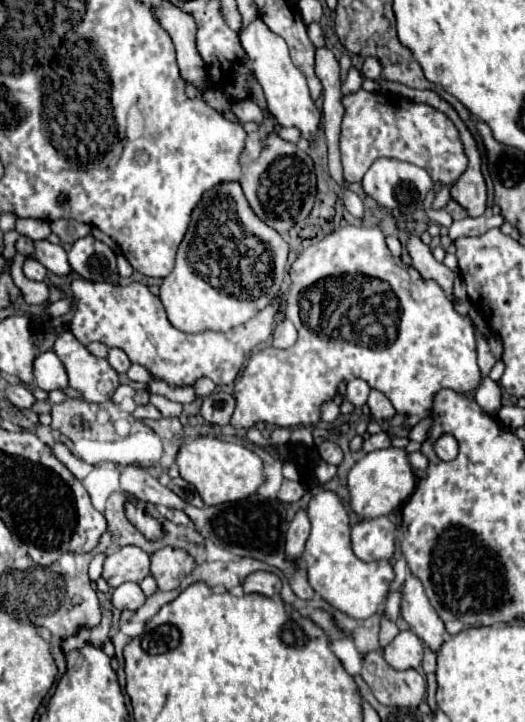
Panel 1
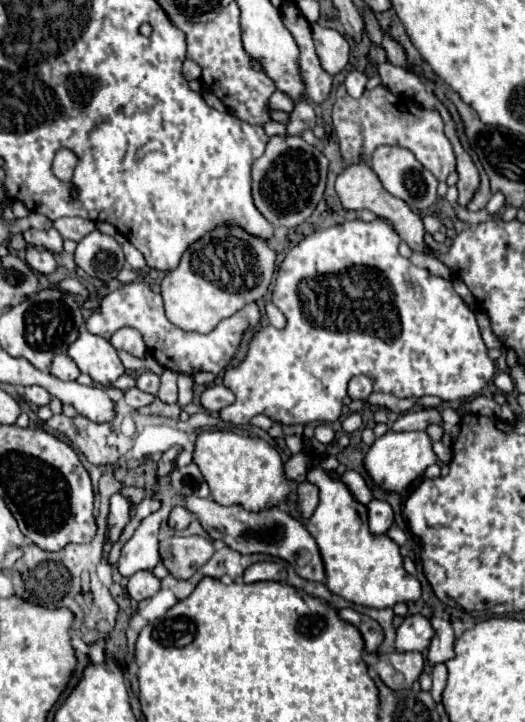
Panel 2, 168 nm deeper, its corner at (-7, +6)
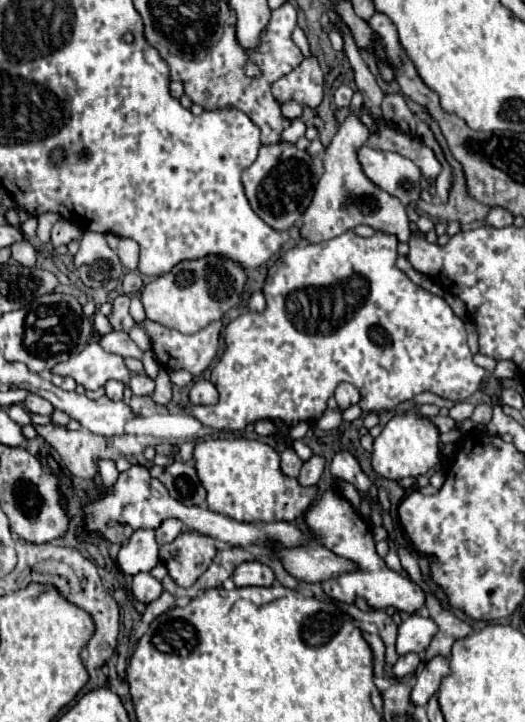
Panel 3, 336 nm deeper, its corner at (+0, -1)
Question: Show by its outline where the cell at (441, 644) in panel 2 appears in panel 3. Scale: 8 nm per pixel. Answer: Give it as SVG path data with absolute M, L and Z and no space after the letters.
M435 655L431 661L425 663L423 671L417 675L417 683L411 691L411 701L415 705L427 705L429 697L437 693L441 679L449 675L449 663L445 657Z

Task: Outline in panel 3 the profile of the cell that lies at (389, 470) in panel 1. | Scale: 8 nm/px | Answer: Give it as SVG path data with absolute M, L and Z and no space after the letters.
M419 413L395 415L373 443L371 467L381 479L391 479L391 481L423 475L439 463L437 443L439 443L437 429L427 419L423 419Z

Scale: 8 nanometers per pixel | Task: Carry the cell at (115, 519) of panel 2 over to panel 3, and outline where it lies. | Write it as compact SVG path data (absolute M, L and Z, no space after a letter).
M99 461L99 477L107 489L111 489L117 483L119 471L115 469L115 461Z

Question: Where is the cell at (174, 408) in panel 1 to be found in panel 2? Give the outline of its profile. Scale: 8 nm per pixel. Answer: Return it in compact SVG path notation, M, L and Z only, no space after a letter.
M164 370L162 372L162 384L160 384L160 392L158 392L158 398L166 404L174 404L178 400L178 388L176 388L176 372L172 370Z

